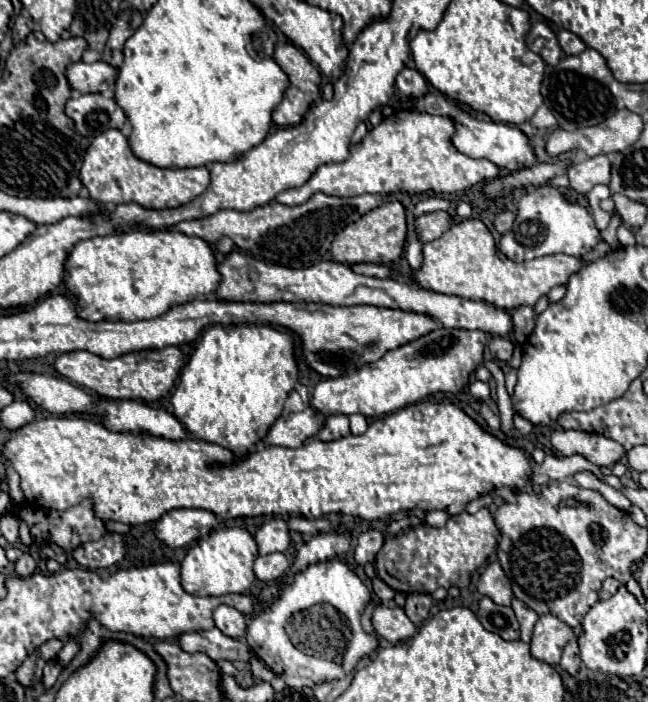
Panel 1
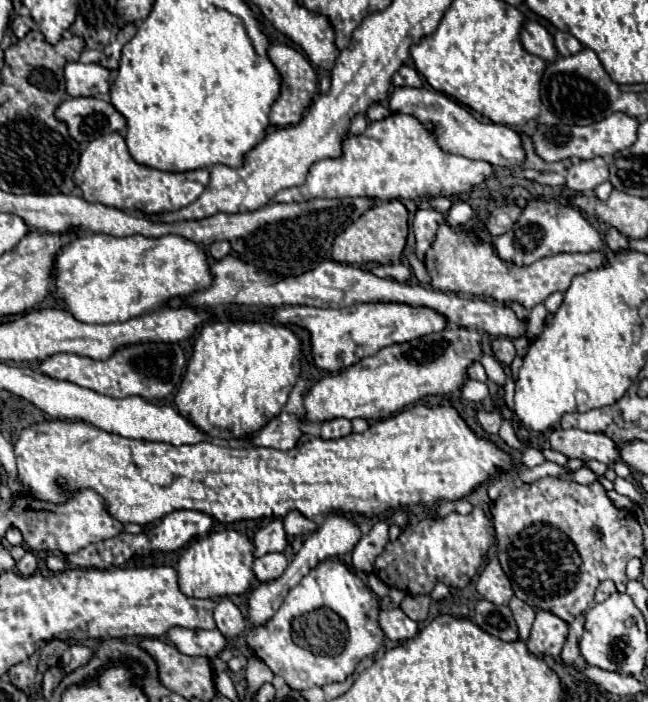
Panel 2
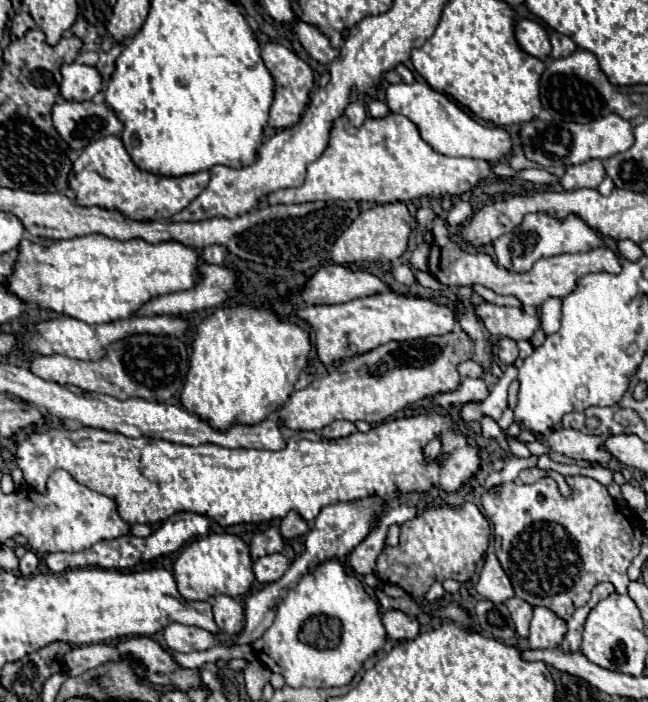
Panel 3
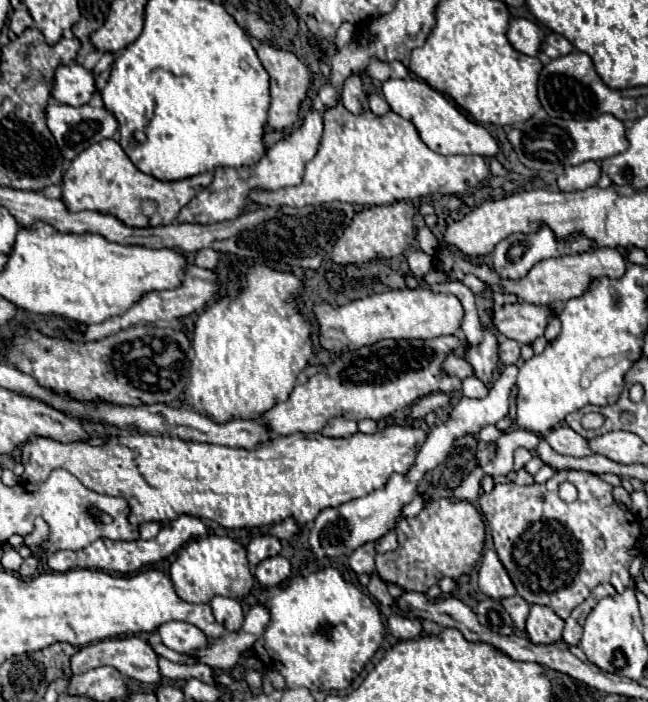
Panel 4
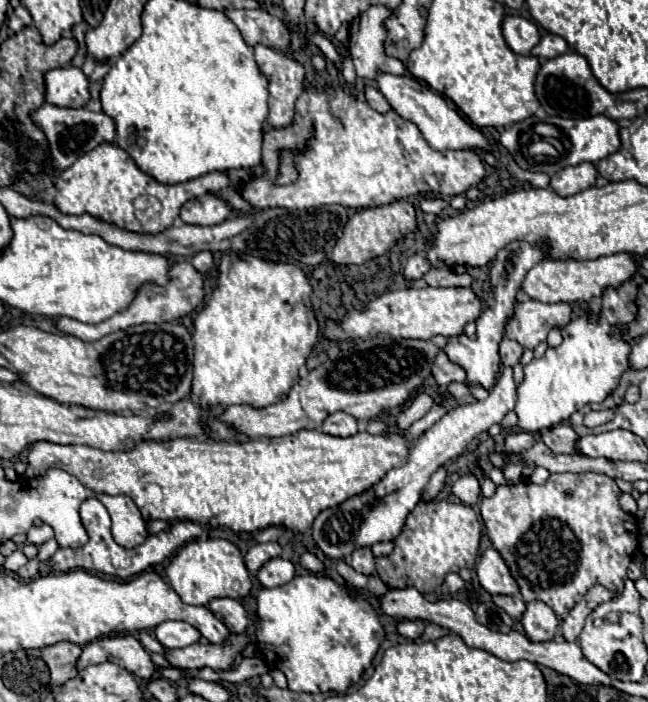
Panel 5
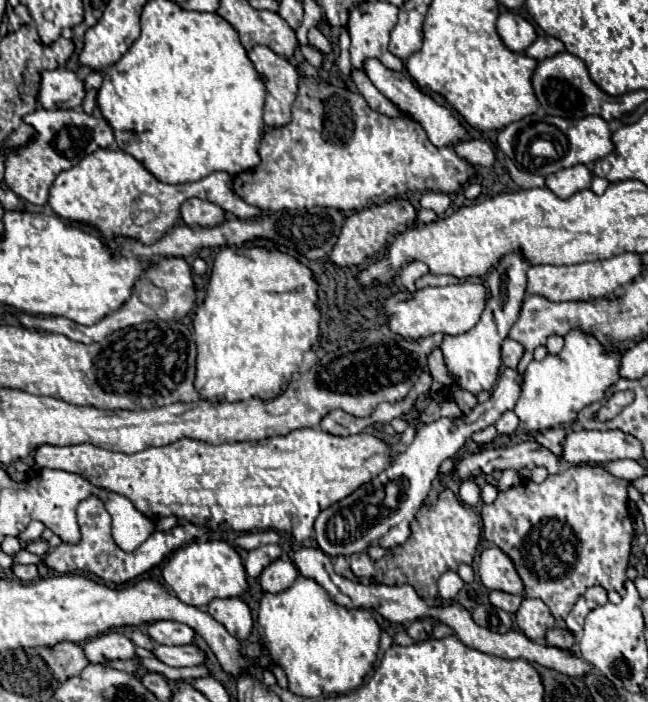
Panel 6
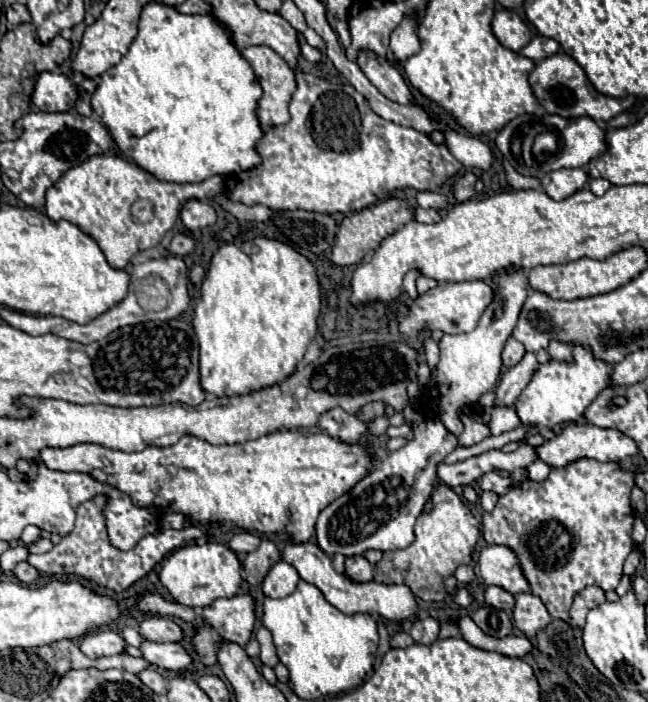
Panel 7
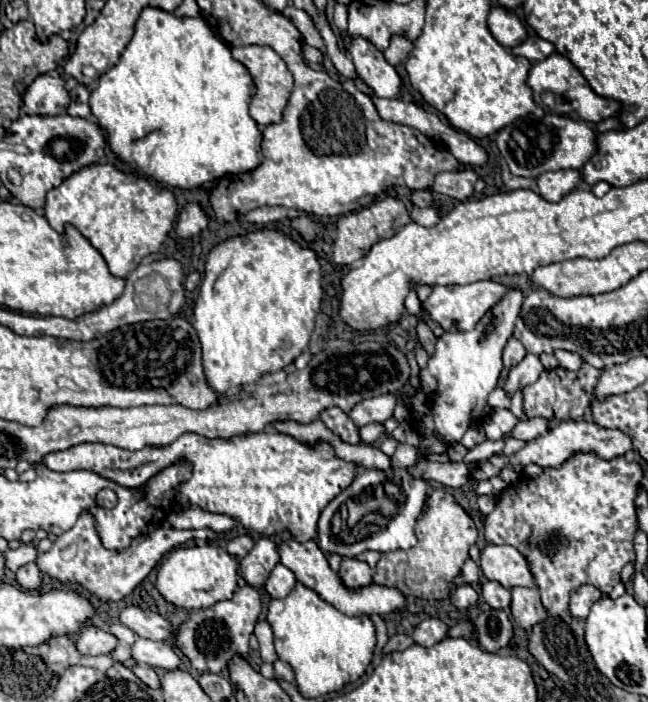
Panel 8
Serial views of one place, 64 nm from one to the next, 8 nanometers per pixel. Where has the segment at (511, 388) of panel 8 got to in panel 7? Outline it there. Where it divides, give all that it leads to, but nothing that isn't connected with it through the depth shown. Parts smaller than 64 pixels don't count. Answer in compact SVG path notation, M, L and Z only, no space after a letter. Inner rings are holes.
M526 352L524 360L520 360L520 364L508 368L502 374L502 378L500 378L500 382L498 382L496 390L494 390L496 392L494 408L496 406L512 406L518 400L520 392L530 382L530 376L532 376L532 372L536 368L538 368L538 360L536 360L536 356L532 352Z

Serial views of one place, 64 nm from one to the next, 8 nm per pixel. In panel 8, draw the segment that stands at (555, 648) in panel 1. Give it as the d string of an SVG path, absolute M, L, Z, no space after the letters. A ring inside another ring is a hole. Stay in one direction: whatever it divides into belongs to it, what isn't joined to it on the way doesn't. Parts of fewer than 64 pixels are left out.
M512 588L510 610L512 610L514 622L526 632L530 632L532 626L536 626L540 620L546 620L548 616L536 588Z

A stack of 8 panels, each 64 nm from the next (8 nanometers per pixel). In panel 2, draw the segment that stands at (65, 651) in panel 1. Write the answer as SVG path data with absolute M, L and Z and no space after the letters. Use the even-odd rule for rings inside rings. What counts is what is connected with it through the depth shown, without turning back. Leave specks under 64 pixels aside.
M72 644L64 654L62 654L62 668L66 672L72 672L76 666L82 666L90 660L92 648L82 646L82 644Z

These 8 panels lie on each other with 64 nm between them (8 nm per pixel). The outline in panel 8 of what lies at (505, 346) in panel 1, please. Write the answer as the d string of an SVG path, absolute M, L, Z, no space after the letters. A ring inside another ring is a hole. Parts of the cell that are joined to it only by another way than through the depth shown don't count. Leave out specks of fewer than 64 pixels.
M510 338L508 344L506 344L506 348L504 348L504 366L506 368L516 366L516 364L522 362L524 356L526 356L526 348L522 346L522 342L516 340L516 338Z

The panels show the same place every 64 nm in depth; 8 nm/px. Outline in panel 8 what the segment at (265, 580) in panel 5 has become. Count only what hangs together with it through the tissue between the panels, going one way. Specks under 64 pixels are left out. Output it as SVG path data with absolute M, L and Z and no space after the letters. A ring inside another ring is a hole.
M278 562L276 568L270 572L270 576L266 580L266 592L272 598L284 598L284 596L288 596L288 592L292 592L296 582L298 580L296 580L294 572Z

